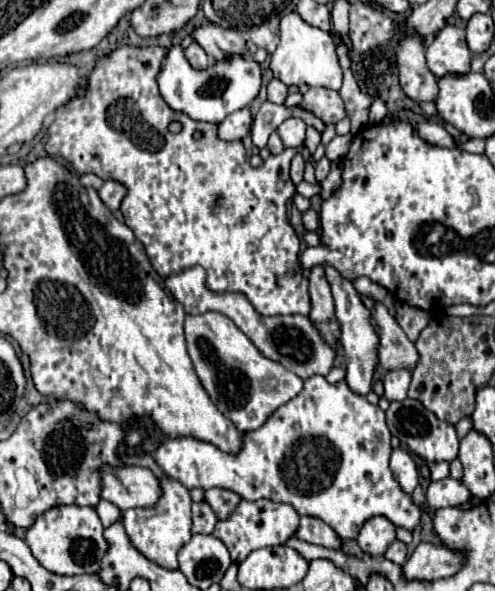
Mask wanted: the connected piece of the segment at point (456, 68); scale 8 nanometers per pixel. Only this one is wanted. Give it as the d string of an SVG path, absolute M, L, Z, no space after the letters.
M447 24L427 46L427 66L437 76L463 76L471 72L473 54L465 42L465 30Z

